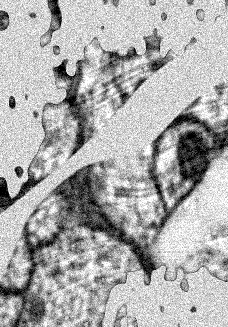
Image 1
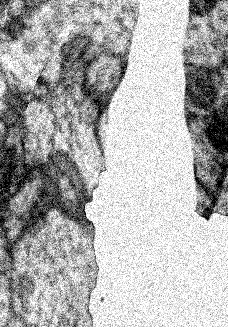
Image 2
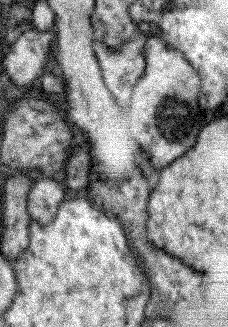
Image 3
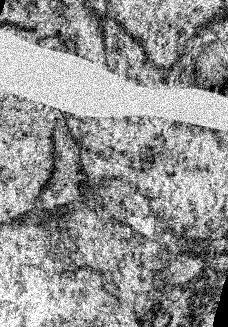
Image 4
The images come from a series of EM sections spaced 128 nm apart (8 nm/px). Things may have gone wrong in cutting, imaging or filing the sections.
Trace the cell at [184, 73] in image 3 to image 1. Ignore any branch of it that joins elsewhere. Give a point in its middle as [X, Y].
[181, 156]

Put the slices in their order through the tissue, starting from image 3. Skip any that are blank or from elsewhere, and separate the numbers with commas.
3, 1, 2, 4

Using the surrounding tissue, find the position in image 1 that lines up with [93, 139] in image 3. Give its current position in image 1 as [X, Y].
[94, 123]

